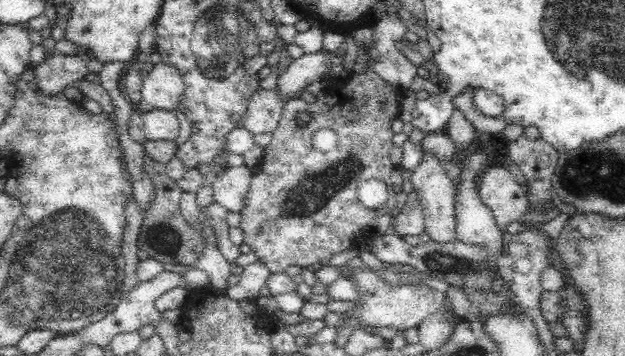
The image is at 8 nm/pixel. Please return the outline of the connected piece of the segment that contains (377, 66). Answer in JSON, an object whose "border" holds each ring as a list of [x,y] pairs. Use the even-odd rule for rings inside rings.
{"border":[[[381,17],[372,30],[373,68],[377,76],[409,93],[413,78],[418,75],[415,66],[397,48],[397,41],[404,40],[407,31],[405,23],[397,17]]]}

